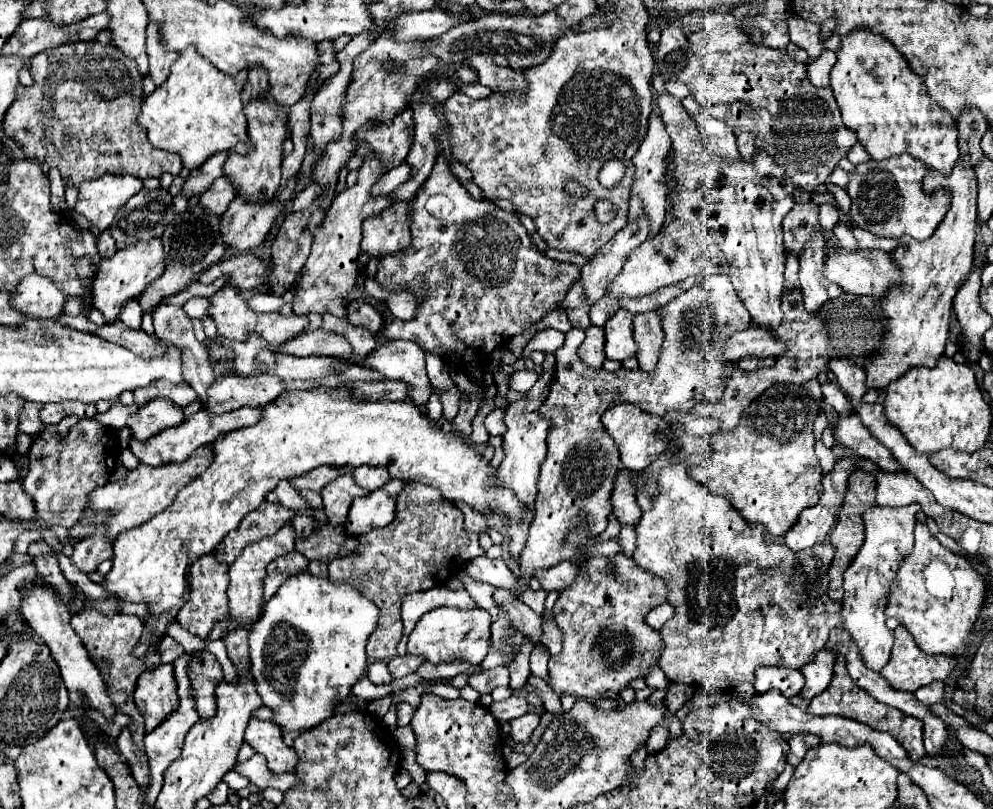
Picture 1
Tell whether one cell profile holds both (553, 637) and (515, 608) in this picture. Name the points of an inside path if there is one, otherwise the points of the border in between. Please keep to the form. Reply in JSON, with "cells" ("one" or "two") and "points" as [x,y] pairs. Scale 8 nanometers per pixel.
{"cells":"two","points":[[544,615],[544,621],[542,623],[544,633],[543,637],[541,638],[541,642],[546,644],[546,647]]}

